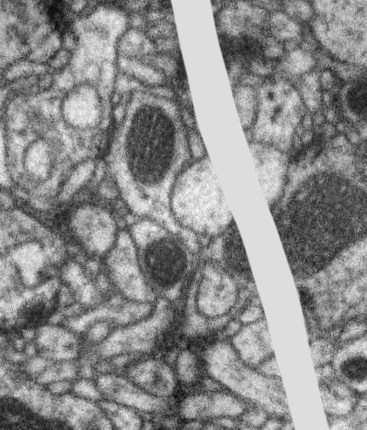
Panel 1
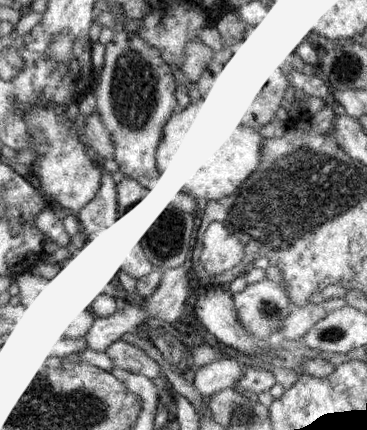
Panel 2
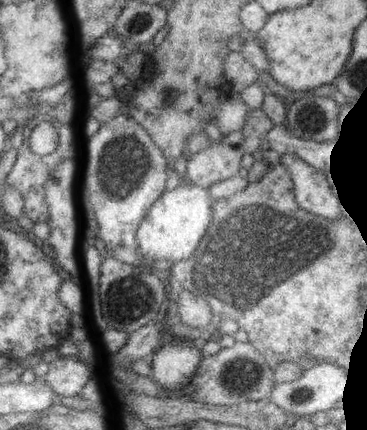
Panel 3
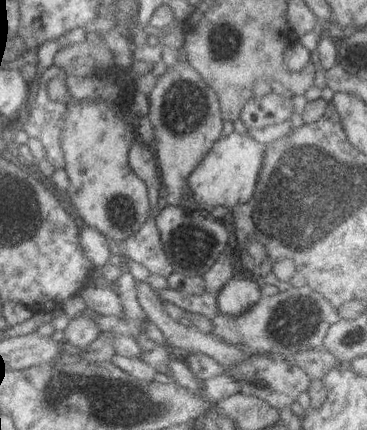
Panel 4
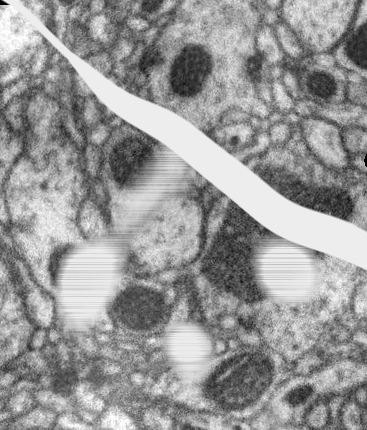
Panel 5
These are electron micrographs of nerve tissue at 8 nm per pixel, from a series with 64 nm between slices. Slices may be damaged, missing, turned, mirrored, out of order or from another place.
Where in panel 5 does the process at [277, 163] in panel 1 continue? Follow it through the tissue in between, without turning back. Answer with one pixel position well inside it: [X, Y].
[173, 236]

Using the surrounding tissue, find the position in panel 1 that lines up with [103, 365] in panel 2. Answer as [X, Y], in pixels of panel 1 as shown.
[82, 395]

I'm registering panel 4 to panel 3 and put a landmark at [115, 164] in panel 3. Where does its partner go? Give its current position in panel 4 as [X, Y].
[177, 108]

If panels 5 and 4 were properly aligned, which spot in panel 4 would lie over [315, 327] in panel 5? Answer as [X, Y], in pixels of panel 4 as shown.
[364, 272]

